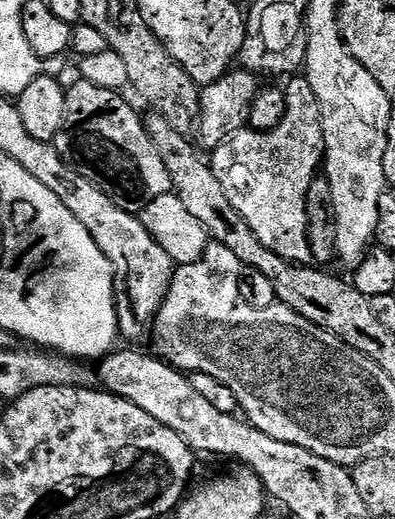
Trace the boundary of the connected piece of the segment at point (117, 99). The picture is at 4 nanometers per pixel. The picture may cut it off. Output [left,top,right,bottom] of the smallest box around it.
[55,79,172,215]

